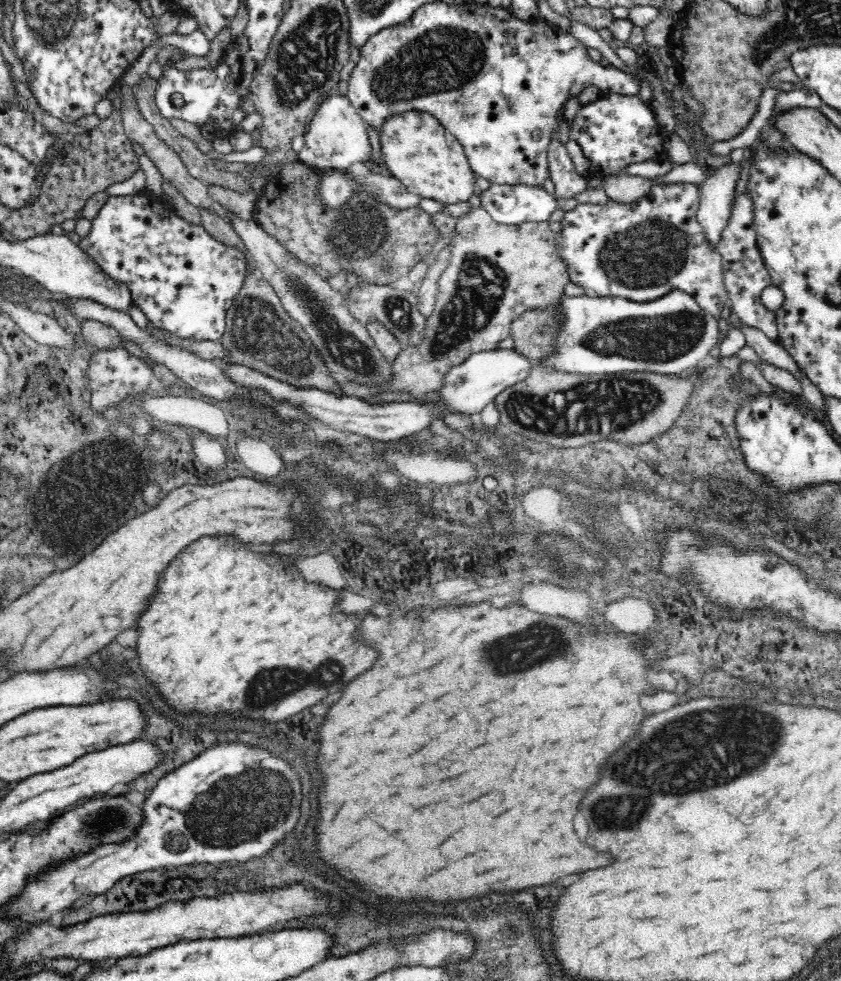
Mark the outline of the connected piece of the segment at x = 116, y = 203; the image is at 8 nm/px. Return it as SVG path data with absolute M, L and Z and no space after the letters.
M140 195L110 196L94 218L90 235L77 245L106 274L130 288L133 304L144 314L149 325L183 339L221 341L227 329L228 309L249 280L247 252L214 239L202 223L188 223L176 215L165 200L160 202Z

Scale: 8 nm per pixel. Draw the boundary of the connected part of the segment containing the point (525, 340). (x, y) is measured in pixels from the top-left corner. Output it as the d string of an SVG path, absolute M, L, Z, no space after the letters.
M555 303L546 310L528 310L512 322L514 350L531 359L547 355L554 347L557 320Z

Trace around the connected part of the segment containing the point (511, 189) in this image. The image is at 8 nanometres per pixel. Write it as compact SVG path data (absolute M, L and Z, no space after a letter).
M494 184L476 199L498 224L514 226L524 222L547 222L557 209L555 197L544 188L516 184Z

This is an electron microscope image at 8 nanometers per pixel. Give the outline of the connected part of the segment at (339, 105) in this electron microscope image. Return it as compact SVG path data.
M329 95L318 107L314 118L310 120L308 130L303 134L305 146L298 152L297 161L316 170L340 169L346 171L356 162L370 158L370 140L366 133L366 121L347 96Z

